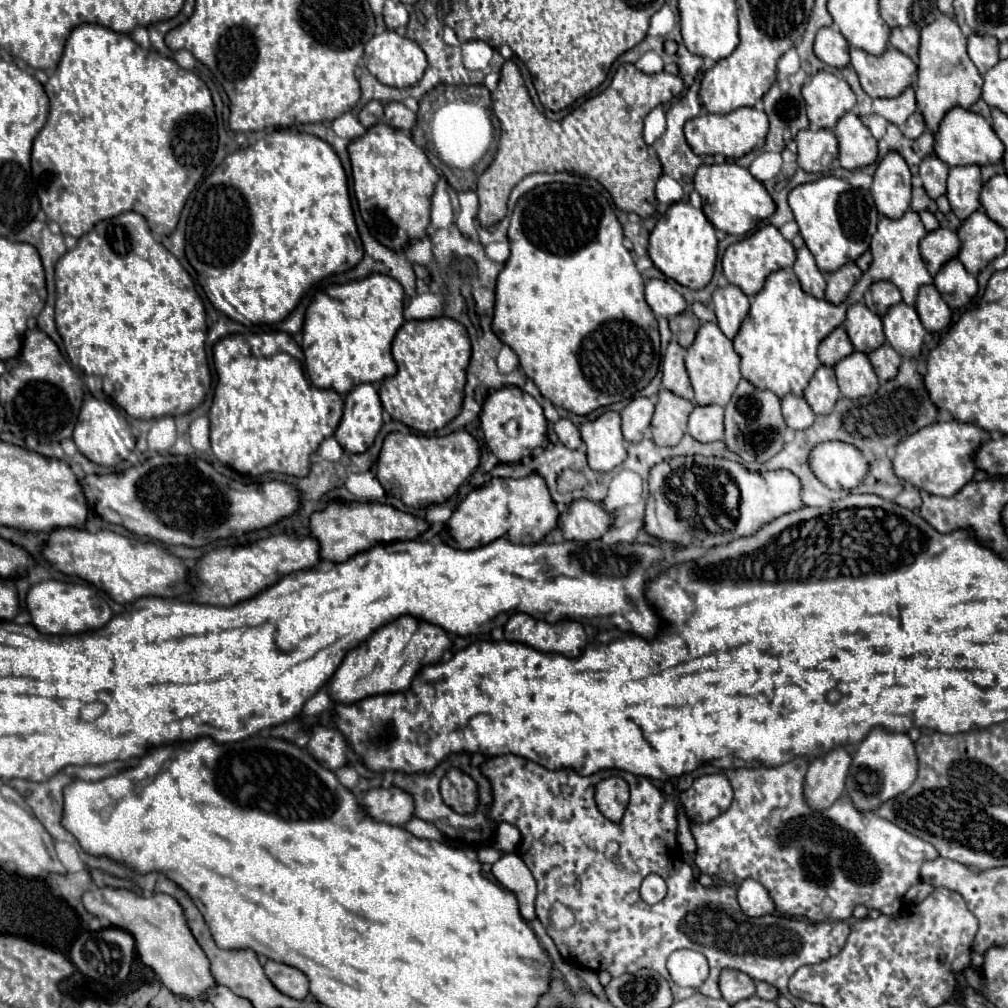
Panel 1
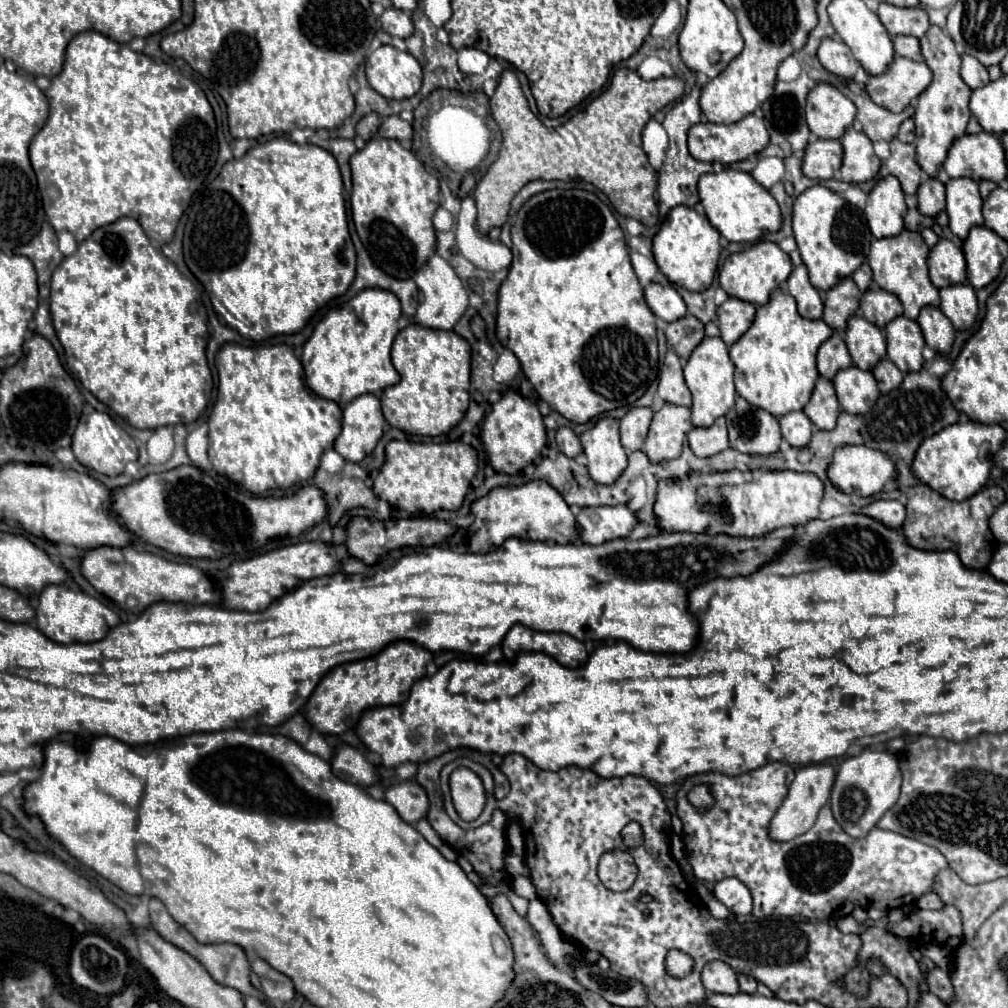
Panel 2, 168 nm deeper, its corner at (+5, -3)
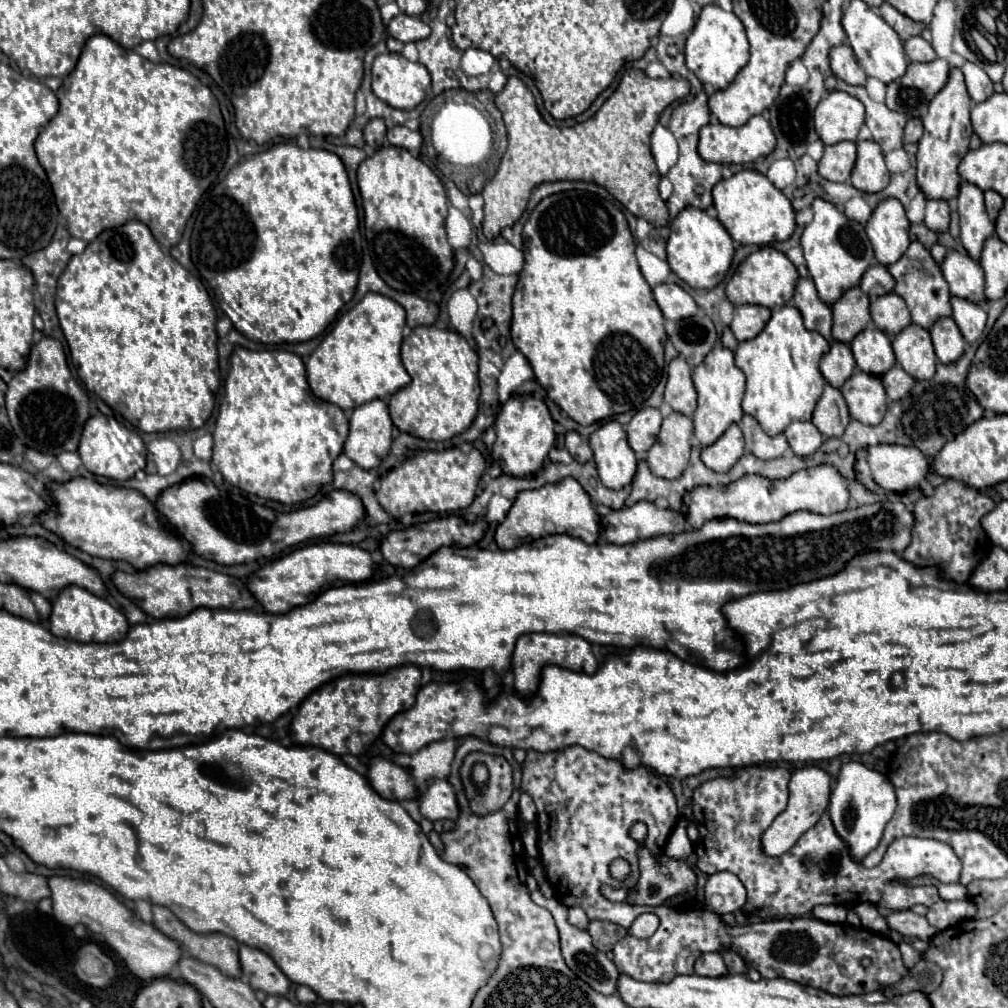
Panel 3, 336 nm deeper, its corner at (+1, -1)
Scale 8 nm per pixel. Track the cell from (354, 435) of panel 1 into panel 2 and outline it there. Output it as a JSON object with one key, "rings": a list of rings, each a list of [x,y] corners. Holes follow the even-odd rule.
{"rings":[[[363,394],[343,408],[341,434],[335,440],[335,450],[349,462],[361,462],[373,452],[383,434],[385,418],[375,394]]]}

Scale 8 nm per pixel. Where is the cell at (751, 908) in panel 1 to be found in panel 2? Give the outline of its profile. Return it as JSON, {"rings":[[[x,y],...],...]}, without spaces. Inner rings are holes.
{"rings":[[[735,878],[721,880],[721,882],[715,884],[713,894],[715,894],[715,898],[719,898],[733,914],[737,914],[737,916],[739,916],[739,914],[741,914],[741,916],[751,914],[753,896],[751,896],[749,888],[747,888],[741,880],[735,880]]]}

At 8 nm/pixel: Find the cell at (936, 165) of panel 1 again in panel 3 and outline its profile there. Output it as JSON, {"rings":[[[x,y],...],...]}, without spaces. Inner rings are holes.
{"rings":[[[927,200],[925,226],[937,234],[949,230],[949,206],[945,200]]]}

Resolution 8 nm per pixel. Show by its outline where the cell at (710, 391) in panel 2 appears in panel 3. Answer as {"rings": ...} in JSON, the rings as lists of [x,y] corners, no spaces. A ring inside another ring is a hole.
{"rings":[[[719,344],[693,370],[693,384],[695,384],[695,390],[699,394],[699,406],[697,406],[695,416],[693,416],[695,438],[705,448],[705,446],[711,446],[733,422],[739,424],[739,420],[743,418],[741,400],[743,400],[743,392],[745,392],[745,374],[735,366],[733,352]]]}

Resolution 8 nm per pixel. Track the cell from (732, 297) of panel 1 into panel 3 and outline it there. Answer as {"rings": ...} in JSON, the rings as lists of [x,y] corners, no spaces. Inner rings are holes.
{"rings":[[[737,306],[731,330],[739,342],[755,338],[771,318],[771,310],[765,306]]]}

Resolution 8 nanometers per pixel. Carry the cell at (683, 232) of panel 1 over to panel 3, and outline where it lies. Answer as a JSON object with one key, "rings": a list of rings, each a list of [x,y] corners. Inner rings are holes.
{"rings":[[[689,206],[687,210],[681,210],[673,220],[671,236],[667,240],[667,262],[671,270],[691,288],[711,290],[719,282],[723,282],[725,274],[731,268],[733,254],[733,238],[725,230],[725,226],[717,218],[711,218],[705,210]]]}

